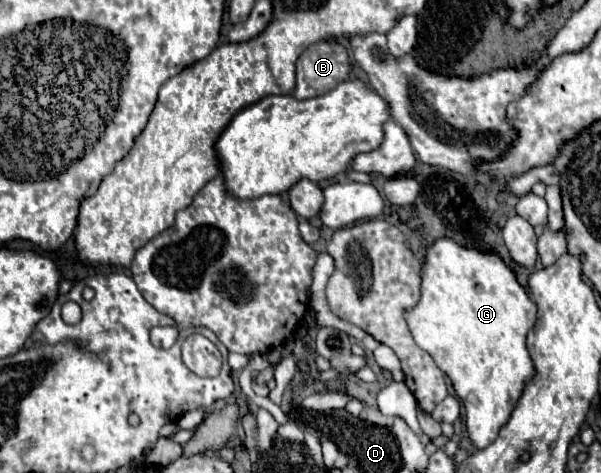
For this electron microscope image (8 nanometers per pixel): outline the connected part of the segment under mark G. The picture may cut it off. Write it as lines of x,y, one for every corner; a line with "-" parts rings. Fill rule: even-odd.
444,237
430,249
422,267
422,297
418,305
406,311
406,321
418,347
422,347
436,365
450,377
456,395
466,409
466,431
476,449
488,447
500,427
510,419
526,383
534,377
536,369
526,349
526,335
534,327
536,307
524,287
516,281
514,273
494,253
482,253
470,247
460,247
456,241

